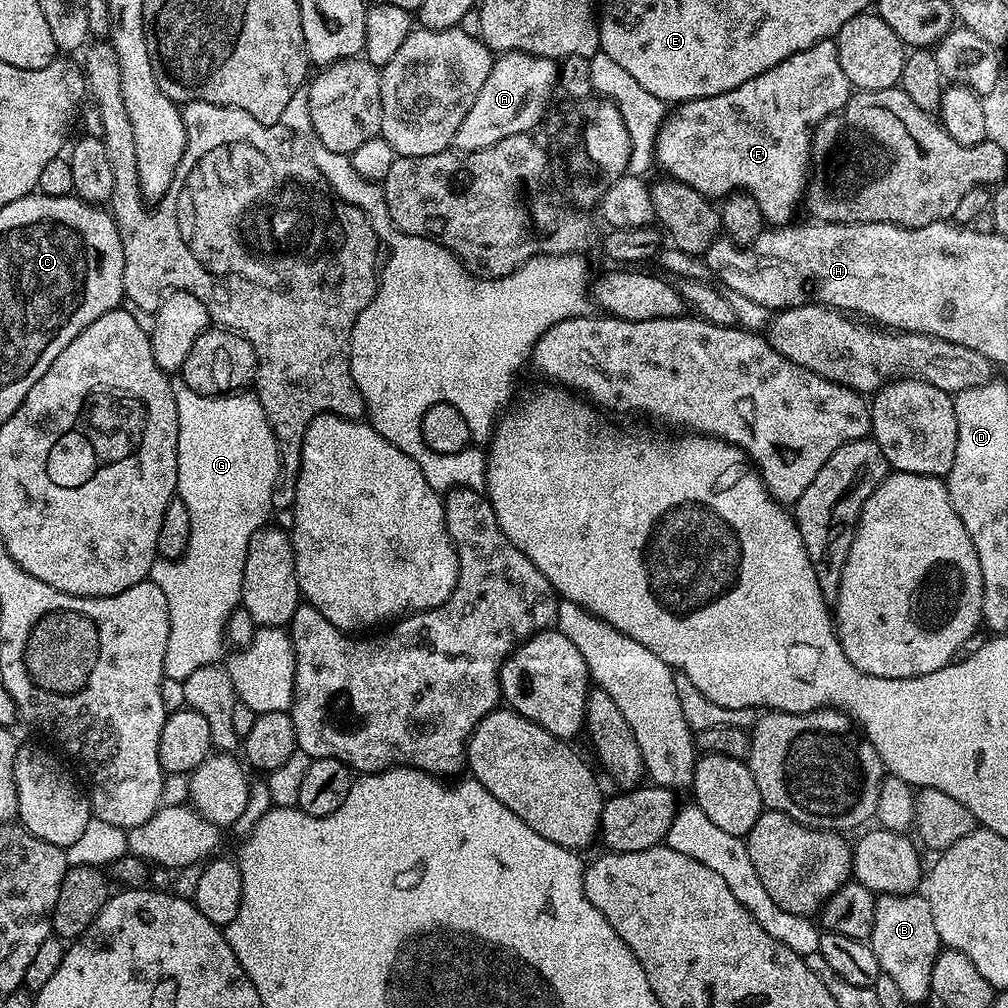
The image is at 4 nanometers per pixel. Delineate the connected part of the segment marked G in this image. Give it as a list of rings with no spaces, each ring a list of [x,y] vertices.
[[[182,382],[177,383],[172,389],[174,402],[178,406],[178,482],[176,491],[178,497],[188,507],[190,518],[189,542],[184,553],[179,559],[171,562],[160,562],[153,567],[150,579],[166,594],[166,606],[170,614],[170,638],[166,642],[166,654],[164,655],[164,674],[169,681],[183,681],[188,675],[199,667],[215,665],[220,659],[219,656],[226,647],[225,628],[228,617],[232,612],[241,607],[240,595],[242,594],[242,570],[246,566],[246,550],[250,546],[250,538],[258,529],[265,527],[269,523],[268,512],[273,511],[272,491],[276,485],[276,479],[280,476],[280,443],[277,442],[272,428],[266,418],[266,410],[262,410],[262,402],[251,391],[241,390],[235,394],[226,396],[203,396],[194,390],[190,390]]]

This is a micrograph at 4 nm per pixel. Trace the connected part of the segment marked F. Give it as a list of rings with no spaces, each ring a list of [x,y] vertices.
[[[835,39],[823,40],[806,50],[802,50],[798,54],[794,54],[790,58],[786,58],[782,62],[778,62],[778,66],[766,70],[766,74],[758,74],[758,78],[750,78],[750,82],[742,82],[742,86],[738,86],[726,94],[707,96],[701,100],[688,100],[684,104],[675,105],[665,115],[664,125],[658,130],[656,154],[654,157],[655,167],[657,169],[660,167],[662,170],[660,172],[665,177],[672,177],[678,182],[685,183],[686,186],[693,187],[694,190],[709,198],[715,198],[715,196],[727,198],[737,190],[747,192],[754,198],[754,202],[758,202],[764,219],[769,225],[787,225],[793,219],[791,216],[795,214],[796,207],[800,204],[800,199],[803,196],[805,199],[806,196],[806,189],[810,179],[810,157],[812,155],[812,133],[814,126],[823,122],[827,116],[839,112],[853,91],[852,83],[849,82],[846,78],[846,73],[842,70],[842,62],[838,62],[838,50],[836,49]]]

